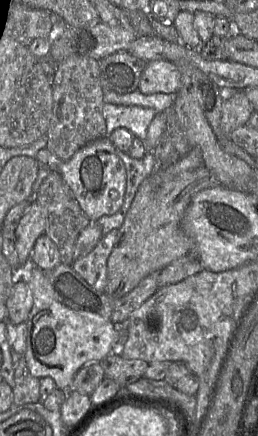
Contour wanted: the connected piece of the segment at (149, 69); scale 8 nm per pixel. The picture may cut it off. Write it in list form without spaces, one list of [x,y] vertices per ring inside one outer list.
[[[151,60],[142,72],[138,90],[145,94],[176,94],[181,87],[181,70],[168,60]]]

